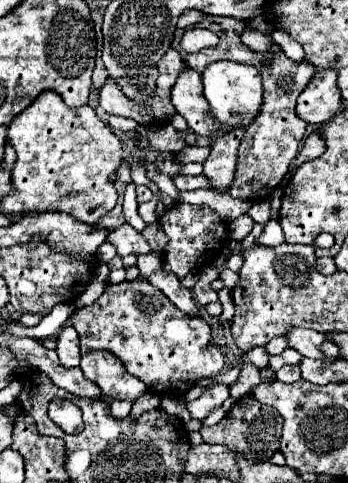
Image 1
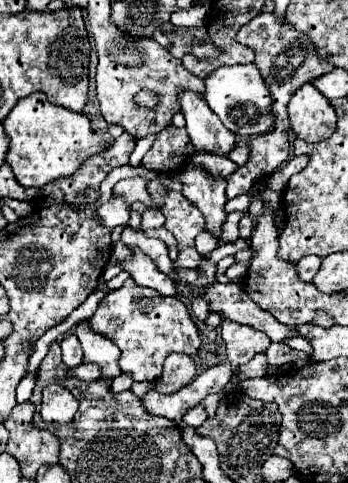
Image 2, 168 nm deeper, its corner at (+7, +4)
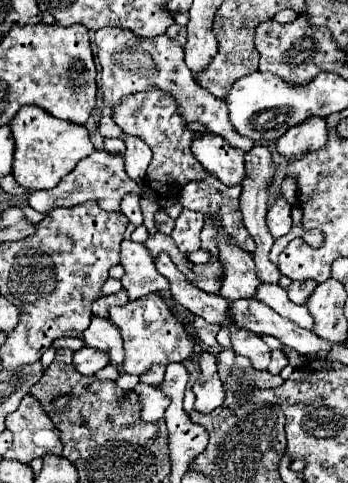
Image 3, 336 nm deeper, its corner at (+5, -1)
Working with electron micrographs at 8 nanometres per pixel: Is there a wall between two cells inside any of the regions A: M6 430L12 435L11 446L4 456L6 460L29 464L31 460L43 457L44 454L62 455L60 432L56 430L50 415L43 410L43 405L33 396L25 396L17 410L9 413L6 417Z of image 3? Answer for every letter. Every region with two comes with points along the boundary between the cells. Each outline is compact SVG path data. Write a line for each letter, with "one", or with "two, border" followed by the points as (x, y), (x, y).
A: one

